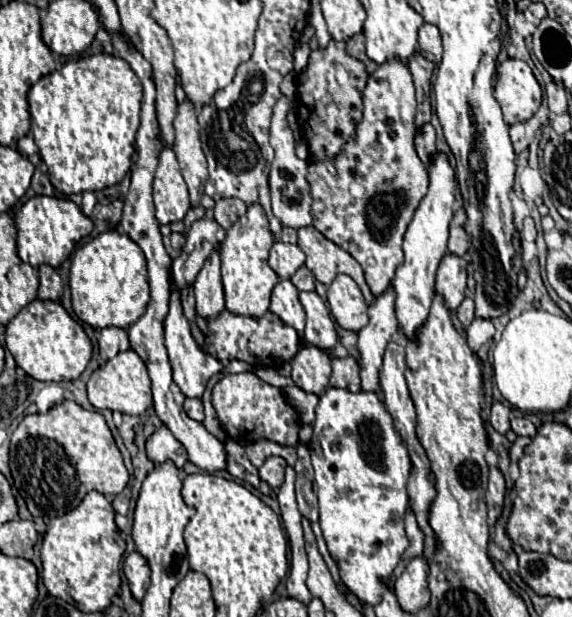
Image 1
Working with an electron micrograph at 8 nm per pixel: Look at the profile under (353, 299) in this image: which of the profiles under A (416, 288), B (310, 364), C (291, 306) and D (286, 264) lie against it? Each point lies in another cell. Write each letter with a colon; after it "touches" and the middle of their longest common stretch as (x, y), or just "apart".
A: apart
B: apart
C: apart
D: apart

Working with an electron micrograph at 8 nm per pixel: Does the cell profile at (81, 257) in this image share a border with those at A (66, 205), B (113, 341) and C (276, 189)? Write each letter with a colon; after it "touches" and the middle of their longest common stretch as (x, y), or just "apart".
A: touches (75, 248)
B: touches (113, 325)
C: apart

